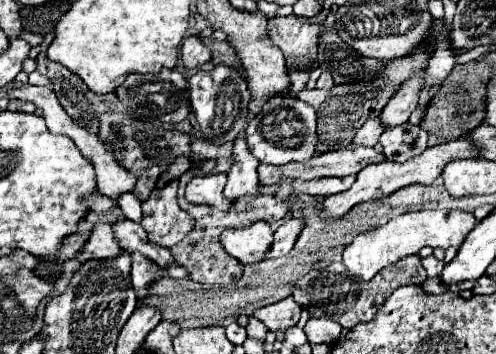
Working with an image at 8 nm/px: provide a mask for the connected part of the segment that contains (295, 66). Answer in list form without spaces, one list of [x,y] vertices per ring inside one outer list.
[[[276,16],[268,20],[270,40],[284,52],[290,88],[284,96],[296,96],[318,66],[318,34],[322,22],[302,22],[296,16]]]

